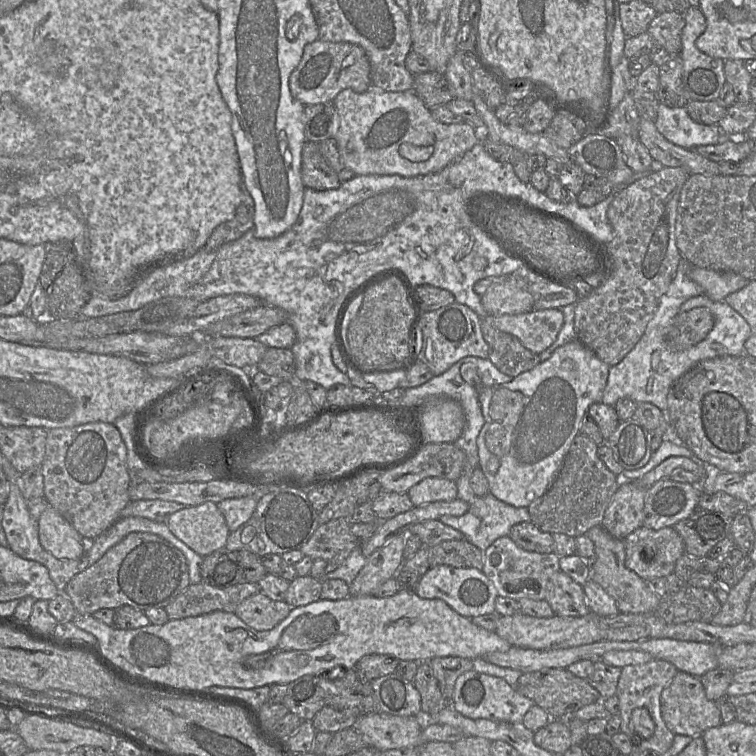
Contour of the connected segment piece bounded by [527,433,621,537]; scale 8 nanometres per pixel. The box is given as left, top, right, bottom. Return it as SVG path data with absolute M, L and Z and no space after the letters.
M582 433L574 437L557 478L543 496L527 507L531 522L540 530L576 537L601 525L604 513L621 481L598 457L597 448Z

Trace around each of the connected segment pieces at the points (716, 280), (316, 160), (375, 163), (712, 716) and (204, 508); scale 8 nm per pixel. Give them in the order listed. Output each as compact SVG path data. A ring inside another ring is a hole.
M691 265L687 271L690 280L698 284L712 301L724 301L725 298L746 286L749 279L732 272L716 271Z
M306 141L302 149L301 176L305 187L318 191L338 188L342 181L321 154L319 143Z
M371 87L366 92L356 93L345 89L335 97L333 103L339 115L339 127L334 138L342 163L354 175L415 177L436 173L461 158L478 143L477 131L471 124L443 124L437 121L413 90L387 92Z
M678 671L661 693L661 714L670 731L675 735L696 737L712 727L722 724L721 712L716 701L710 700L705 693L700 678Z
M204 502L197 506L184 507L171 514L166 524L177 538L202 557L225 548L230 534L225 518L214 502Z

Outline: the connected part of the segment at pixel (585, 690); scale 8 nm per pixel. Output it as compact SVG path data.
M546 668L522 673L515 689L546 710L553 719L573 718L572 715L576 710L601 699L600 693L587 679L575 676L566 668Z

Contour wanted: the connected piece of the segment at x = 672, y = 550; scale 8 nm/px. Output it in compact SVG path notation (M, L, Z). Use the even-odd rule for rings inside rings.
M641 526L625 539L626 566L646 581L674 572L676 561L685 553L684 542L674 527L654 530ZM645 549L653 549L654 558L645 560Z

